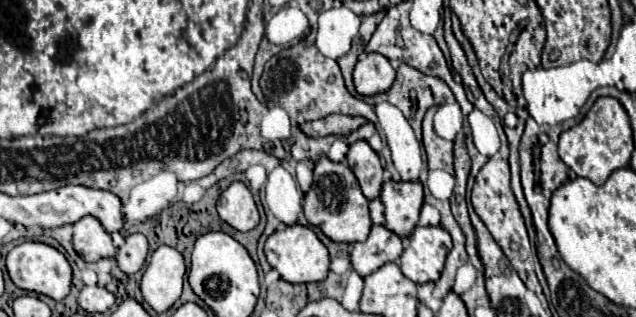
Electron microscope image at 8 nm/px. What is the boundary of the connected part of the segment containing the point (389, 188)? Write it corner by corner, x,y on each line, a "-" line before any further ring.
388,180
382,184
380,200
386,206
386,228
396,232
398,236
410,236
418,222
418,214
424,202
422,184

